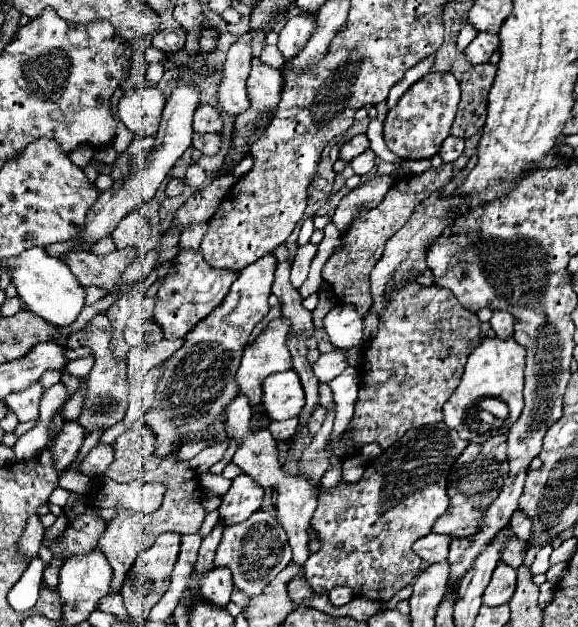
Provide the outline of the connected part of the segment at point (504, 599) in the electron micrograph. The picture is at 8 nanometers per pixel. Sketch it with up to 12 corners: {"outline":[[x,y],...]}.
{"outline":[[498,562],[486,606],[508,604],[516,590],[516,570]]}

